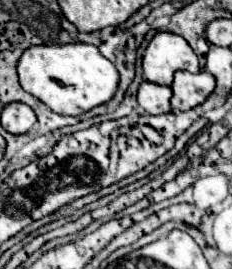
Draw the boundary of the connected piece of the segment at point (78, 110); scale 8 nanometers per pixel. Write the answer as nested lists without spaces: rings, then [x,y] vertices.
[[[89,43],[33,45],[23,51],[17,63],[17,73],[21,87],[59,115],[81,115],[109,101],[119,83],[115,65],[105,59],[95,45]]]

